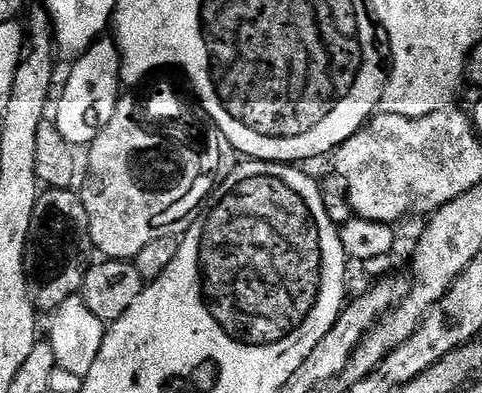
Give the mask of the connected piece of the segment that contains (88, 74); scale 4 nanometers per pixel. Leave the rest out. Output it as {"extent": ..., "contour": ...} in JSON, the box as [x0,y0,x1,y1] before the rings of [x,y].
{"extent":[53,38,121,142],"contour":[[[100,38],[88,46],[72,64],[75,65],[72,66],[71,73],[68,74],[67,81],[63,84],[63,108],[57,109],[55,116],[53,112],[53,123],[57,126],[57,130],[63,132],[66,140],[90,142],[97,138],[97,134],[101,134],[101,130],[109,122],[109,118],[113,118],[113,110],[121,95],[119,50],[114,39]]]}

